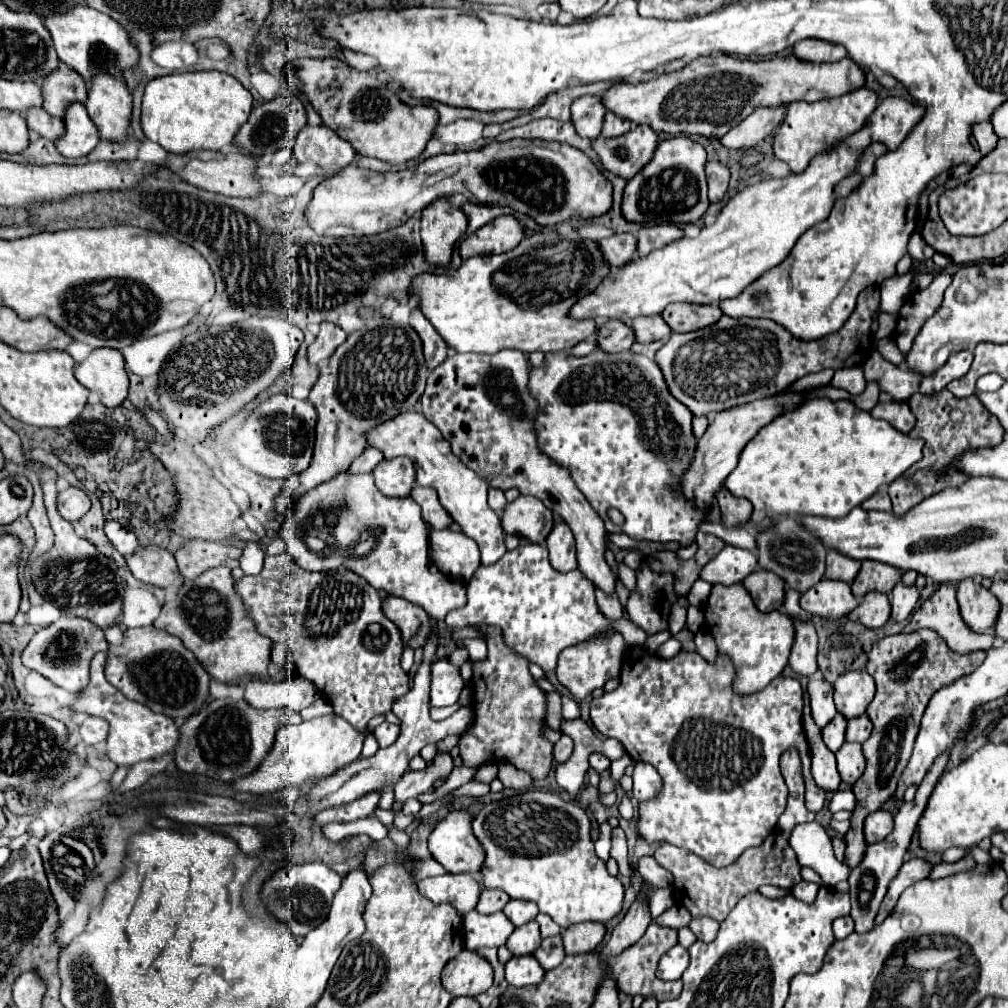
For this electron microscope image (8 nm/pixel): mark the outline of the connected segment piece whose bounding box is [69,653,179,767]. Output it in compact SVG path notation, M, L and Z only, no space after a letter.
M97 653L91 661L91 679L89 685L77 695L77 699L69 705L73 713L93 715L101 717L109 723L109 735L107 735L107 757L123 767L131 767L145 759L155 759L163 753L171 753L177 747L179 741L179 729L175 727L173 719L165 717L163 713L153 713L147 705L141 705L137 701L129 701L121 695L117 687L113 687L105 675L105 653Z

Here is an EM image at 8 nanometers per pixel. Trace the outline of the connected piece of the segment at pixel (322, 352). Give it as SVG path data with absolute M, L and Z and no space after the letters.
M323 321L317 339L315 339L315 341L309 345L309 349L307 349L309 363L317 365L319 361L329 359L329 357L335 353L335 349L337 349L345 339L347 339L347 335L345 335L345 331L343 331L339 325L329 323L329 321Z

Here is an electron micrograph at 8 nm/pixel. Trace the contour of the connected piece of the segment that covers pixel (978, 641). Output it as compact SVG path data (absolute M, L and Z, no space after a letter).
M939 585L935 589L935 593L923 601L923 605L913 613L909 625L905 625L903 633L913 633L921 627L931 627L935 631L939 631L939 635L947 641L947 645L957 651L957 653L969 653L969 651L975 651L975 649L981 649L981 651L989 651L995 643L995 631L991 633L971 633L971 629L967 629L967 625L963 623L961 615L959 615L959 605L957 605L957 587L955 585Z

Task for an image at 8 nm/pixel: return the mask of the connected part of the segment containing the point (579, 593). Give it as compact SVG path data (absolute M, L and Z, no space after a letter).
M525 543L515 547L513 551L507 551L497 563L493 565L481 565L477 573L471 577L467 585L467 605L465 609L455 609L445 617L447 627L469 627L469 625L495 625L503 633L505 645L527 657L529 661L537 663L543 671L551 671L557 667L557 657L563 649L601 637L605 633L621 633L625 643L631 645L643 645L647 639L647 633L639 629L629 618L622 617L620 620L607 619L598 609L595 596L595 587L578 569L569 573L557 573L547 557L547 549L537 543Z

